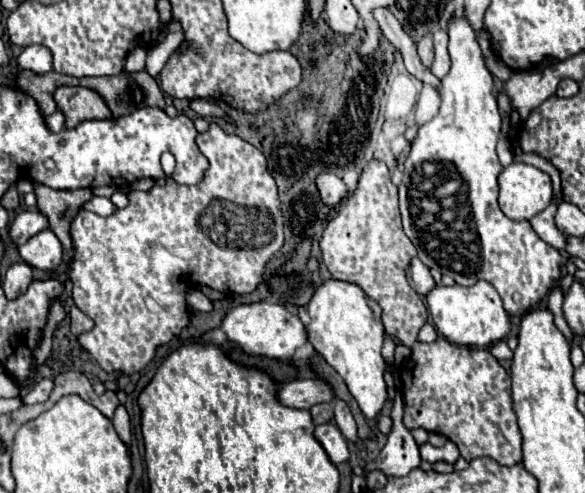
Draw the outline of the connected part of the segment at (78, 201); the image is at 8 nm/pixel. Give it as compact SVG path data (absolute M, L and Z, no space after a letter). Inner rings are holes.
M34 182L34 194L38 200L38 210L48 216L50 230L58 236L64 248L64 262L52 272L52 276L66 274L68 270L68 260L72 256L72 240L68 234L70 222L78 214L80 206L92 198L92 192L88 188L78 188L78 190L54 190L44 184Z

